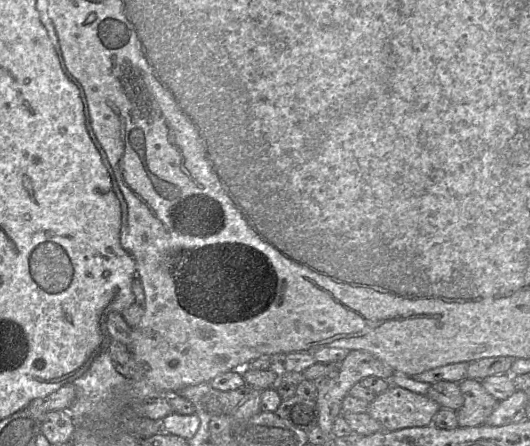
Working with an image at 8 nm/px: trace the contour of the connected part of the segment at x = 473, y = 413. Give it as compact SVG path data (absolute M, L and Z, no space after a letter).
M466 378L458 384L464 397L463 406L456 411L458 427L485 424L499 401L485 390L480 380Z

